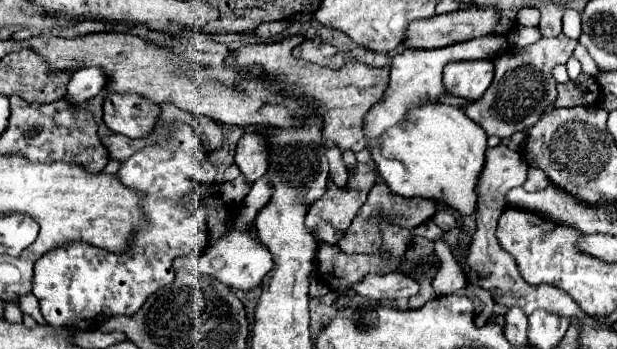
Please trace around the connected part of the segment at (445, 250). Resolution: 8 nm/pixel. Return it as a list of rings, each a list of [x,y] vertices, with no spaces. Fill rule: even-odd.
[[[434,240],[434,242],[436,242],[436,254],[440,254],[440,260],[442,260],[440,272],[434,278],[436,296],[454,294],[466,286],[466,276],[462,274],[462,268],[458,266],[458,262],[452,258],[448,242],[444,240]]]

